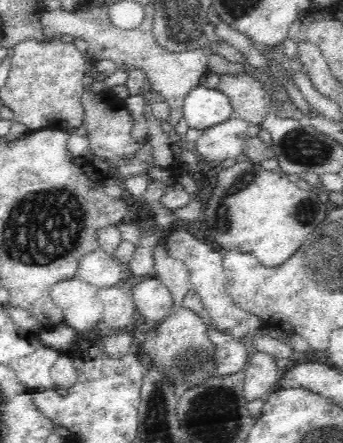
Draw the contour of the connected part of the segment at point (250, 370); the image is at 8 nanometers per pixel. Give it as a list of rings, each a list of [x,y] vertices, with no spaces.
[[[250,349],[248,361],[242,367],[246,381],[244,381],[244,395],[246,399],[258,401],[258,399],[266,399],[272,391],[276,391],[276,385],[280,383],[284,371],[280,371],[276,367],[276,357],[258,349]]]

